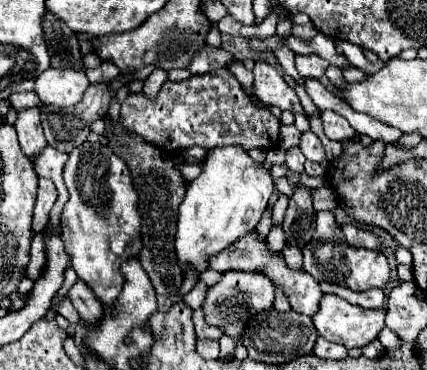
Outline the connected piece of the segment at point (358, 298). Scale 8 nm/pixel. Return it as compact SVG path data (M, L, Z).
M320 282L320 288L324 294L336 294L338 298L362 306L362 308L382 308L384 306L384 292L380 288L374 290L364 290L364 292L354 292L346 286L330 284L330 282Z

